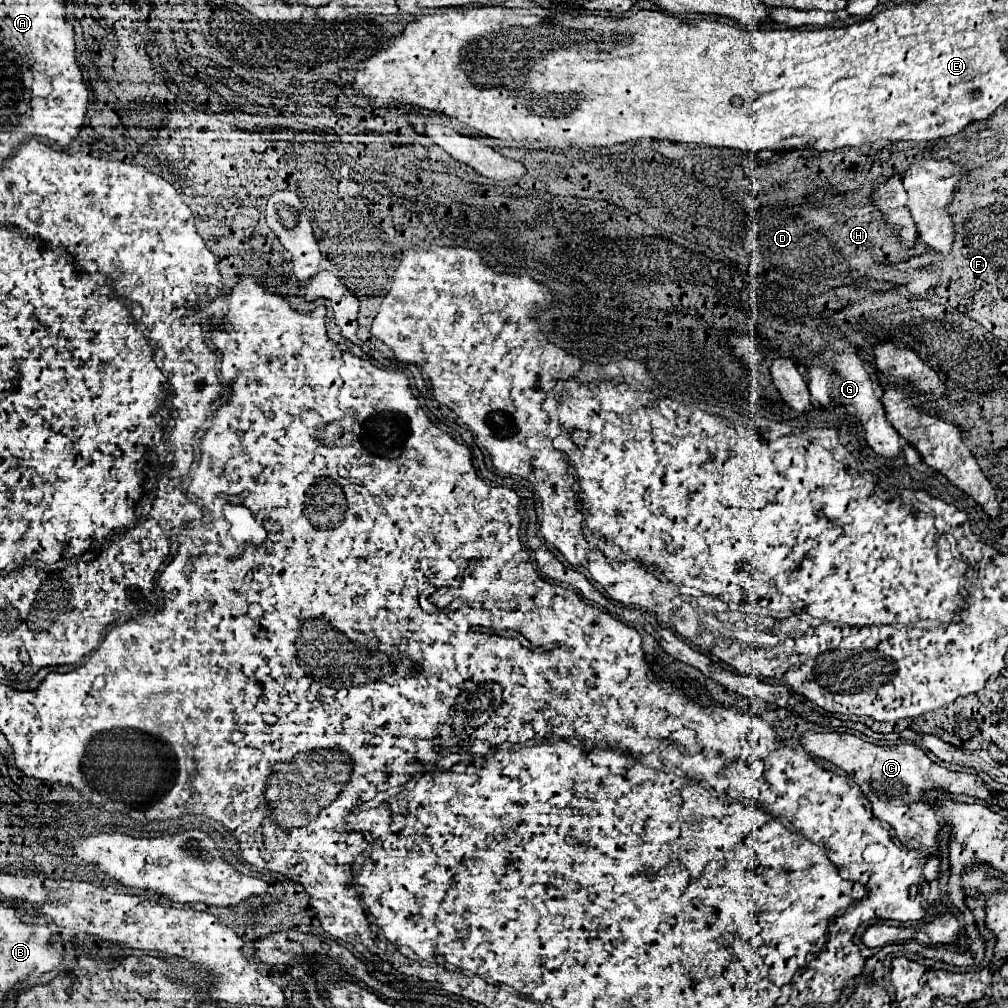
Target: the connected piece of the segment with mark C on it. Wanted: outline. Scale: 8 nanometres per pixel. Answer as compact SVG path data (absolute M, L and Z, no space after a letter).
M804 732L798 738L800 746L822 760L836 764L838 768L846 770L854 782L860 786L862 794L872 804L872 814L888 822L896 838L906 848L916 848L922 852L936 852L936 832L940 830L940 820L936 818L932 806L922 804L922 790L944 790L952 794L966 794L966 796L982 799L988 804L997 803L996 798L983 786L982 779L968 772L954 772L948 770L944 764L932 762L918 746L910 744L894 744L894 746L880 746L874 742L866 742L848 732Z

